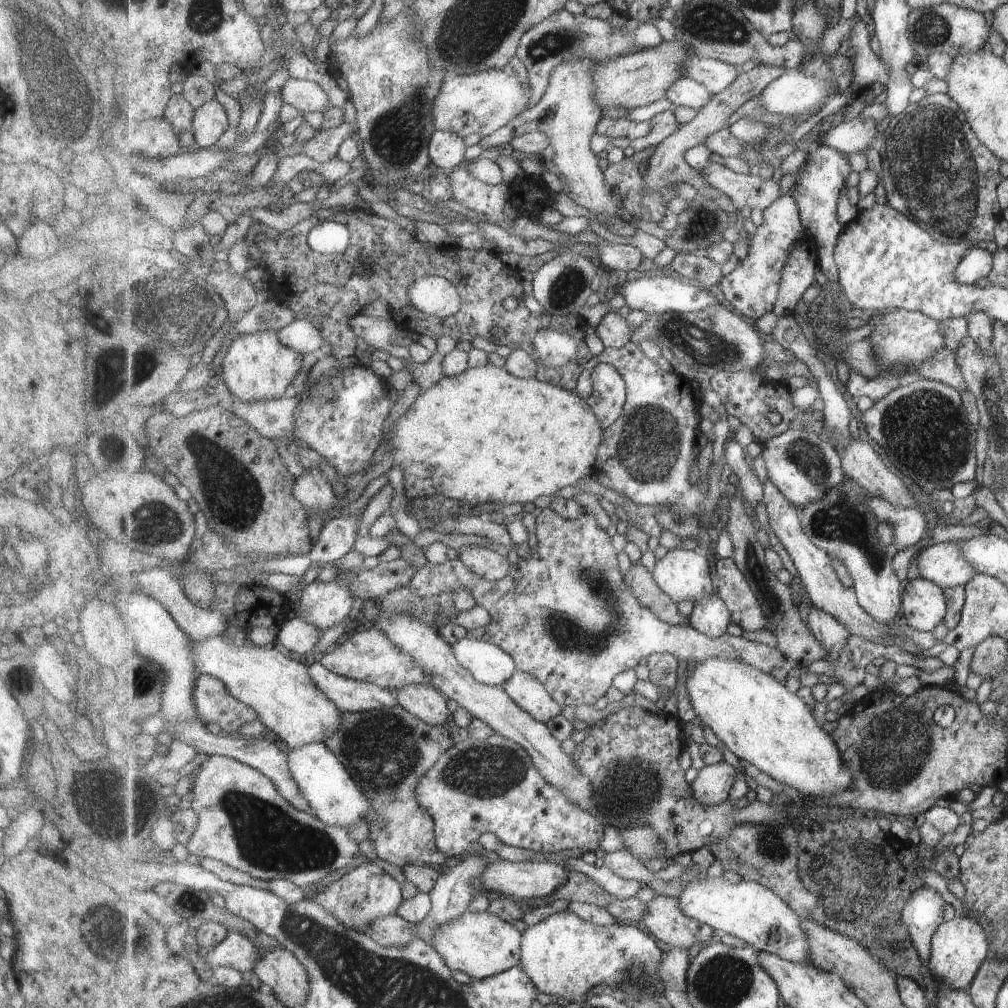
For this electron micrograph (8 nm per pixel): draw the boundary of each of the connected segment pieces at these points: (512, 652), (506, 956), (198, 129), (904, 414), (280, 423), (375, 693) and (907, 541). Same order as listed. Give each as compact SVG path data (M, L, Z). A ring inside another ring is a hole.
M547 507L536 518L535 537L537 545L531 556L526 560L519 558L512 566L510 574L502 580L489 581L482 578L458 558L443 565L426 562L409 586L419 591L421 597L441 593L453 595L462 589L469 590L474 595L476 604L483 606L491 614L491 642L501 646L515 660L519 671L539 679L561 707L594 705L609 692L615 676L634 669L641 658L648 658L651 654L660 654L661 657L670 654L687 664L701 663L710 657L734 659L765 673L770 673L775 667L787 665L777 647L769 648L765 644L727 633L718 638L710 638L691 625L676 626L660 620L633 595L631 586L626 582L626 573L623 574L619 568L613 538L599 526L599 520L594 514L569 519Z
M467 910L461 917L439 927L432 944L451 971L461 971L475 980L493 977L519 966L523 940L523 933L494 913Z
M211 100L196 110L193 118L195 147L215 148L219 138L229 130L229 116L221 102Z
M915 378L902 387L894 388L880 402L863 414L862 424L871 438L884 450L897 470L912 479L925 492L951 489L955 484L977 479L977 434L973 422L965 413L962 392L932 379Z
M310 352L303 355L303 366L301 366L301 370L299 370L299 372L297 372L297 376L295 376L291 390L288 392L288 396L283 399L263 399L249 402L233 396L230 392L230 404L226 408L229 409L232 414L239 416L239 418L243 418L247 424L253 426L253 428L263 436L263 438L273 440L275 443L287 441L287 450L292 451L293 448L291 448L291 445L295 445L299 440L295 432L295 412L300 402L298 395L303 391L310 368L318 359L319 357L316 352Z
M318 658L310 661L309 668L316 688L327 695L343 712L361 713L376 709L391 709L398 704L395 692L330 672Z
M870 496L870 506L877 516L878 522L886 522L893 526L893 544L897 550L903 550L917 544L921 538L925 538L932 525L939 518L922 508L907 508L893 505L887 500Z

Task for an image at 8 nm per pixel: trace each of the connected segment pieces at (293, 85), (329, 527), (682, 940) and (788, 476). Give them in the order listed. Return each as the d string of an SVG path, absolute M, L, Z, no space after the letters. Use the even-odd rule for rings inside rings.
M293 79L286 82L281 90L283 102L293 106L300 114L305 112L316 112L321 106L331 107L333 97L327 94L327 90L319 84L304 79Z
M360 515L356 518L336 517L327 521L311 552L311 560L315 560L315 563L335 563L354 550L355 542L361 536L357 534L359 519Z
M656 896L647 904L648 914L643 920L643 925L657 939L673 947L691 948L693 944L701 942L702 946L707 946L717 939L719 935L711 926L698 922L696 919L685 915L677 897Z
M790 429L761 446L768 477L779 491L798 508L812 501L821 501L834 487L847 478L838 450L821 434L809 430Z

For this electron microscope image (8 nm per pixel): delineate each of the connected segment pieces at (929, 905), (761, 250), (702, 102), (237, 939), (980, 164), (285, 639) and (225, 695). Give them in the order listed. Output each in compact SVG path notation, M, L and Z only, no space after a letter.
M925 886L907 902L902 920L908 927L911 942L929 968L932 954L932 939L938 927L945 923L945 900L943 896Z
M790 193L780 197L772 206L769 206L763 212L763 218L763 222L751 237L747 256L739 262L737 270L724 276L720 283L726 304L733 306L751 320L761 318L768 312L774 313L780 292L782 273L790 249L805 237L798 203Z
M684 77L670 87L666 98L673 107L684 106L701 110L713 104L714 96L715 94L711 93L705 84Z
M233 931L222 944L208 952L204 959L212 972L213 969L226 967L244 973L254 971L261 957L264 957L264 951L255 946L253 940Z
M934 94L923 97L918 103L910 104L910 106L900 113L895 119L892 118L887 128L879 140L879 152L882 154L883 162L883 178L885 189L887 192L889 205L901 214L913 219L917 224L927 224L931 226L931 232L935 232L937 236L943 238L943 242L967 242L973 247L977 247L979 242L992 242L995 240L995 230L997 224L1003 219L1001 204L999 204L999 194L997 194L997 186L1000 186L1003 178L1001 177L1001 160L987 146L981 143L975 131L970 126L970 122L965 112L953 101L953 98L946 94Z
M294 618L282 622L276 644L283 646L289 653L308 659L311 650L317 646L323 629L317 629L302 618Z
M199 675L193 690L194 706L202 723L216 724L223 732L240 735L248 723L260 719L259 714L235 695L228 687L212 675Z

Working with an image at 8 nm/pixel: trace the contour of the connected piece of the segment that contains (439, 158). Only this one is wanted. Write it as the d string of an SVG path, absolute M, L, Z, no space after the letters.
M437 131L429 142L430 160L437 167L457 169L465 164L465 140L450 131Z

